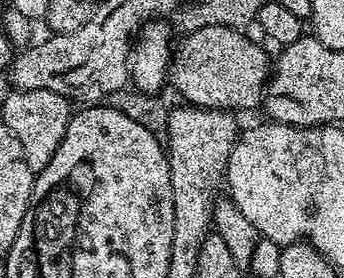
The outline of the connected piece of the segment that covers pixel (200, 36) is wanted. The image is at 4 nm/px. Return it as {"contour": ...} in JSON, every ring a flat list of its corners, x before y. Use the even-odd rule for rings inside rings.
{"contour":[[203,23,198,26,200,29,195,29,183,42,178,42,177,48,174,50,173,56,170,60,170,72,169,72,169,85,170,88,175,89,179,92,180,98,186,104,197,105,200,109,226,109,228,111,240,111,239,109,255,109,264,104,265,94,267,92,267,82,273,72,273,61,272,58,267,58,267,53,258,45,255,41,250,41,246,37,246,32,230,29,225,27,221,23]]}

